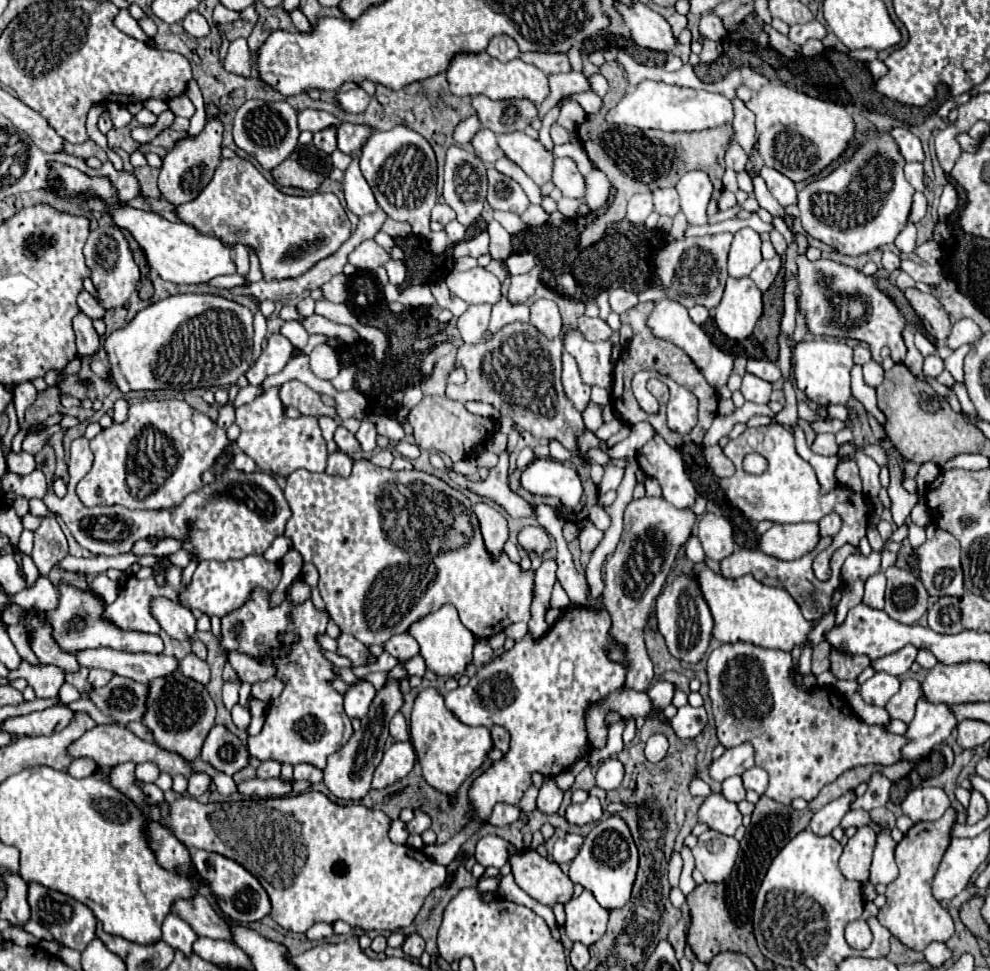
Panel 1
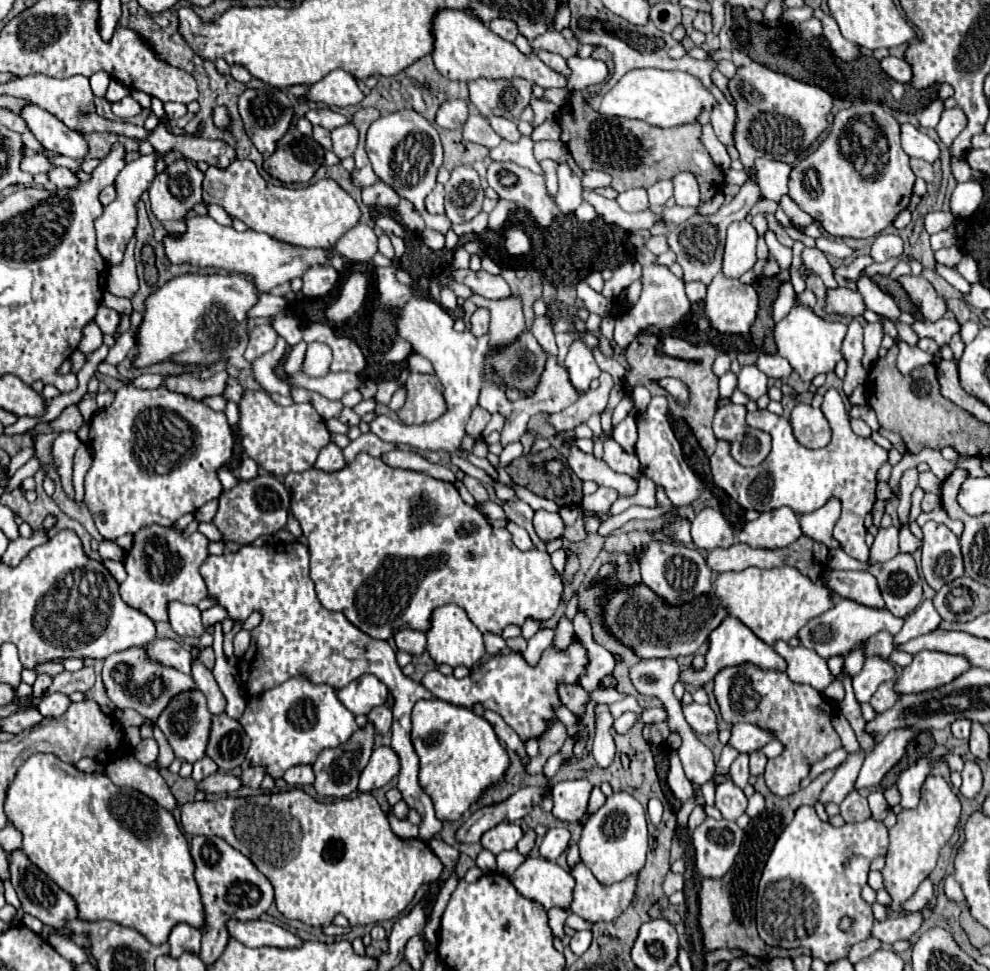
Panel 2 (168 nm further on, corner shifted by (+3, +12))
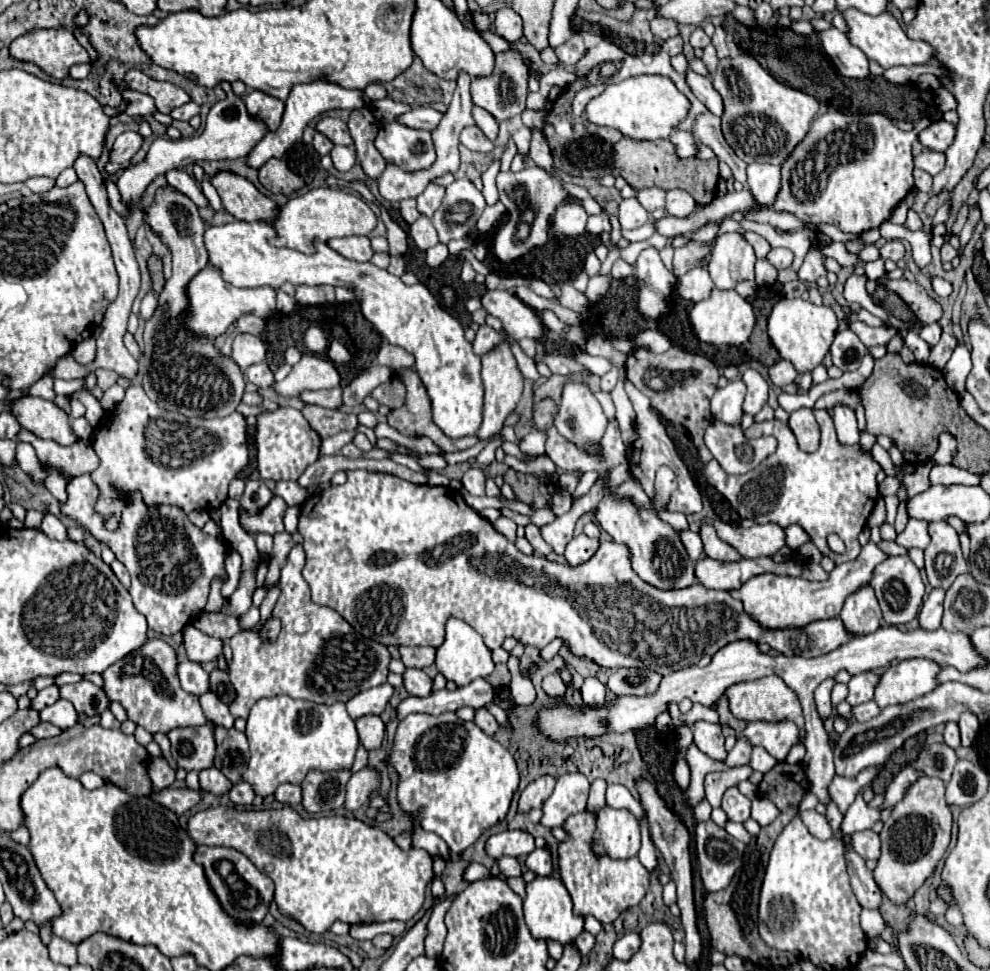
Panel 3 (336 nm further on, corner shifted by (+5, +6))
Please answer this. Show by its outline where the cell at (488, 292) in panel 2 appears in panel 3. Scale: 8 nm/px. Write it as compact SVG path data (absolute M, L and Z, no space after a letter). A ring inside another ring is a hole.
M486 291L482 297L482 307L498 317L504 325L504 329L514 337L514 339L524 339L524 337L532 337L532 339L540 339L544 325L538 317L538 313L534 309L530 309L528 305L524 305L514 293L510 291Z

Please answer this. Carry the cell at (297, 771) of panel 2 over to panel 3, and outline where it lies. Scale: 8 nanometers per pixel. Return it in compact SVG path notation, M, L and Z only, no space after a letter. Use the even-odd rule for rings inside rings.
M282 783L276 793L274 793L276 801L286 803L286 805L296 805L302 801L302 785L294 785L294 783Z

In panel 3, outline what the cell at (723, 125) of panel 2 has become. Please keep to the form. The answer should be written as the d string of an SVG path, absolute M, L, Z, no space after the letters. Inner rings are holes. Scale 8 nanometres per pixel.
M688 71L686 81L688 81L692 93L708 107L708 111L710 111L712 115L718 115L718 117L720 117L720 115L724 113L722 97L720 97L720 93L712 87L712 81L710 81L710 79L706 79L706 77L702 77L702 75L694 73L694 71Z

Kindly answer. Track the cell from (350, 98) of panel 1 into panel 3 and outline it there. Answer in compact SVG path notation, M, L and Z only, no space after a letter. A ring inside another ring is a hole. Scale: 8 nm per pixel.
M312 81L312 83L306 83L306 85L296 85L290 93L290 97L286 99L286 111L284 111L284 117L282 117L282 123L276 131L272 133L266 133L264 139L250 151L248 155L248 163L252 167L262 167L268 159L272 157L282 157L300 137L302 137L302 131L304 127L314 119L318 117L320 113L326 113L326 111L332 111L332 109L360 109L360 107L366 107L368 103L368 97L364 95L364 91L356 91L356 89L344 89L342 85L338 85L336 81Z

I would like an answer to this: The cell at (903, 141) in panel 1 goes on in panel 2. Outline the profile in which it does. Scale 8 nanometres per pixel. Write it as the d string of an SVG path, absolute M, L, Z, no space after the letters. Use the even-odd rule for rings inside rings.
M910 123L902 125L902 149L910 157L918 157L928 163L934 163L940 157L938 145L926 133L922 133L920 129L916 129Z

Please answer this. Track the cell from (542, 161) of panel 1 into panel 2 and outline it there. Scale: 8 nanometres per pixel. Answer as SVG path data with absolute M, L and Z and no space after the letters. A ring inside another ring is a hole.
M488 117L488 123L502 139L506 139L506 141L518 141L520 139L520 133L518 133L514 121L504 119L504 117Z

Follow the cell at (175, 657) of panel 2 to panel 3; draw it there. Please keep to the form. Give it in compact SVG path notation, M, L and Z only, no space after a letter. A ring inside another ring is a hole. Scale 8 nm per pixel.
M178 661L178 677L182 683L182 689L192 695L202 695L210 689L208 685L208 673L194 661Z

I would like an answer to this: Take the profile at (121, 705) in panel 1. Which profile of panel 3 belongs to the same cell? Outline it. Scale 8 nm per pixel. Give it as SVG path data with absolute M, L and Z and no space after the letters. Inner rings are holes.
M148 639L140 649L132 651L124 659L110 665L102 677L104 677L104 691L108 699L118 701L126 713L130 715L130 721L144 727L150 733L168 733L170 729L182 727L182 725L204 725L210 723L202 707L198 703L198 697L192 693L186 693L180 687L178 675L176 675L176 653L174 649L162 641L162 639Z

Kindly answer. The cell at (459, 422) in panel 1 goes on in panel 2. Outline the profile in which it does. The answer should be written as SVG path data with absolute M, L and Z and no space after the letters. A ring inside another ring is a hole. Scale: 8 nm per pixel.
M412 373L408 377L408 399L402 409L398 409L398 419L406 425L420 425L438 419L446 411L446 403L442 397L442 385L434 375L424 375L424 373Z

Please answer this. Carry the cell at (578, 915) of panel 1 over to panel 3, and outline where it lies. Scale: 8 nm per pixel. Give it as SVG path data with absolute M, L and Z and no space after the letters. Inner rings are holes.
M582 811L574 817L570 817L564 823L564 829L570 833L570 839L560 843L558 847L558 865L562 883L570 891L574 913L576 915L592 915L602 925L614 923L622 911L638 905L648 889L648 869L638 861L638 857L632 859L610 859L610 857L596 857L590 849L590 837L594 833L594 821L596 815Z

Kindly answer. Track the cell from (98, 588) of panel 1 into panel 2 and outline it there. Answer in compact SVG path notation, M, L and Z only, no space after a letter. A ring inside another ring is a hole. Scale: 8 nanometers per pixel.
M104 561L106 569L112 573L112 577L122 583L126 579L126 569L124 569L124 563L122 561Z

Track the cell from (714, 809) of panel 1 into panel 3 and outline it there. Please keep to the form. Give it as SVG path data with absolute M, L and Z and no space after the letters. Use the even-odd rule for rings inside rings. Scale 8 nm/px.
M730 787L722 797L722 809L730 821L744 823L750 817L750 801L736 787Z

